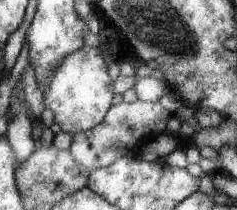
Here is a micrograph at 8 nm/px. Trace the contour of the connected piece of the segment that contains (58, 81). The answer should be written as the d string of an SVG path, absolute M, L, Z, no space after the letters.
M86 44L68 55L40 90L46 108L50 108L54 113L55 122L59 123L62 131L72 132L74 135L102 123L107 112L111 110L114 96L112 80L108 76L102 52Z

